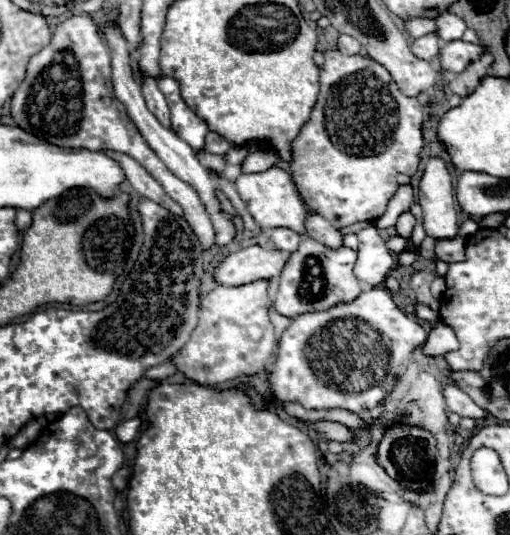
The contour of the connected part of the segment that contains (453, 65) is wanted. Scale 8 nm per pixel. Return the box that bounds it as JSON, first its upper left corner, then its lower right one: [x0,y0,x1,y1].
[438,39,484,73]

